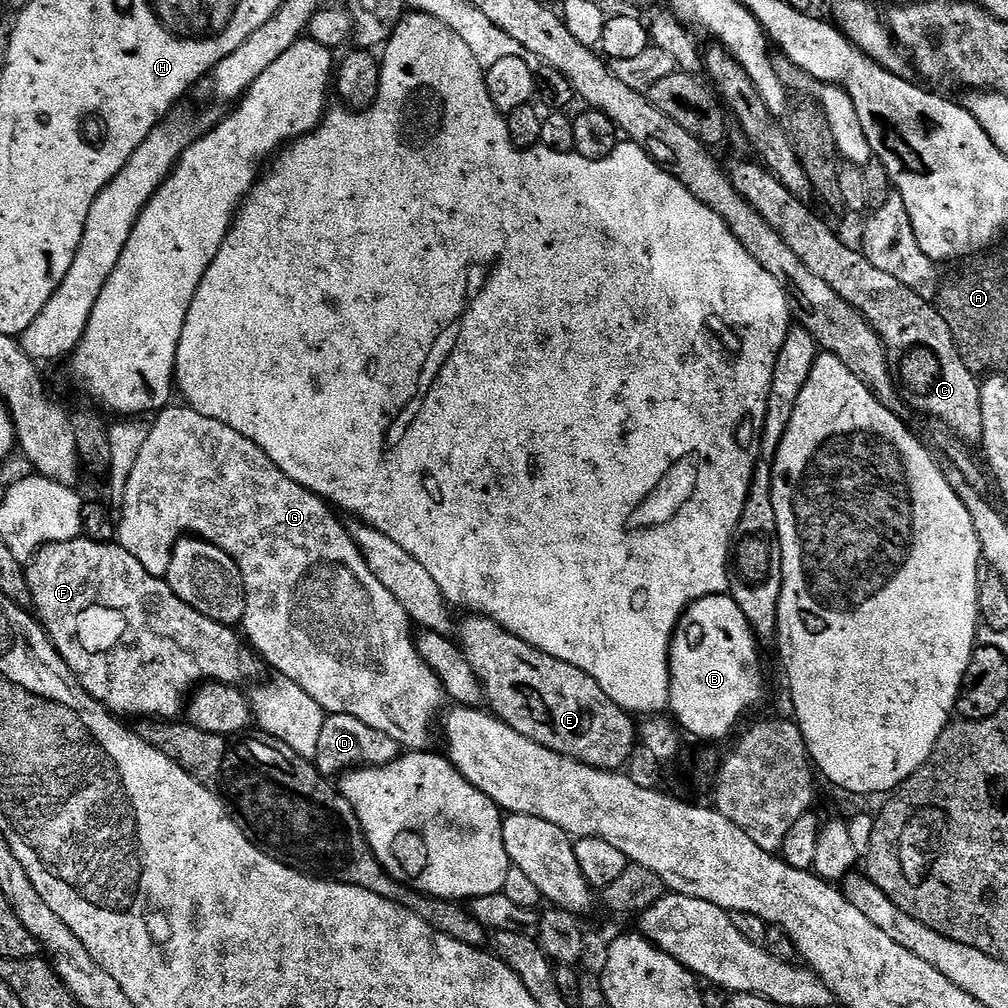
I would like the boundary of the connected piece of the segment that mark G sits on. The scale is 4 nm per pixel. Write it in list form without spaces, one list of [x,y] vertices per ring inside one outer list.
[[[169,406],[155,413],[150,438],[142,445],[142,450],[138,454],[138,462],[134,462],[134,470],[130,470],[130,478],[123,484],[122,492],[124,492],[124,513],[119,513],[118,516],[118,543],[121,548],[134,554],[149,574],[161,578],[167,577],[172,549],[181,540],[183,532],[215,544],[223,552],[234,557],[236,565],[244,574],[244,587],[248,597],[246,598],[246,614],[242,621],[242,632],[247,643],[267,663],[269,660],[280,671],[277,673],[283,679],[293,680],[295,684],[302,686],[302,690],[306,690],[306,694],[310,694],[310,698],[314,698],[314,702],[318,702],[318,706],[322,706],[325,713],[350,714],[354,718],[366,722],[366,726],[374,726],[374,730],[382,730],[384,734],[397,740],[401,749],[424,750],[431,745],[428,743],[432,740],[432,727],[435,724],[437,727],[438,717],[445,707],[444,685],[436,676],[435,670],[424,661],[422,654],[416,649],[414,631],[412,632],[412,628],[414,629],[412,617],[396,601],[396,596],[390,594],[390,590],[386,590],[386,586],[382,586],[382,582],[378,582],[374,570],[370,570],[363,552],[356,545],[351,531],[346,527],[346,524],[344,528],[343,522],[335,516],[337,513],[330,507],[329,501],[291,480],[257,444],[250,442],[250,438],[238,434],[238,430],[218,422],[212,416],[203,416],[198,410],[187,406],[181,406],[181,408]]]

